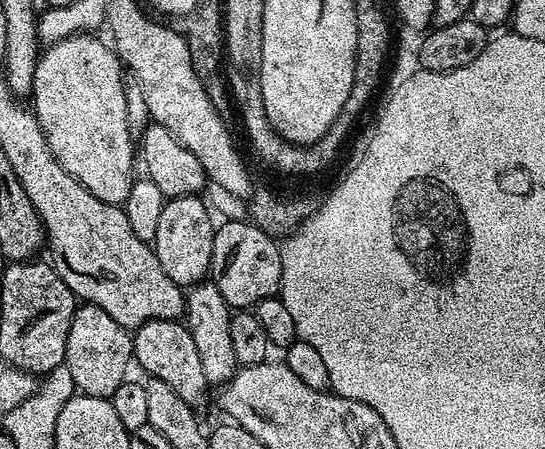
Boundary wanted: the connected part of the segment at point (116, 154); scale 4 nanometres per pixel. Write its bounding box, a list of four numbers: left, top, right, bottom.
[29,34,137,205]

